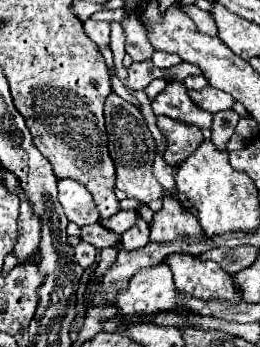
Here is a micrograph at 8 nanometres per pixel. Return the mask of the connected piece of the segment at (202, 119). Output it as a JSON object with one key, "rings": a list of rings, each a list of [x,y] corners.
{"rings":[[[168,83],[162,93],[150,99],[150,105],[156,115],[168,115],[188,125],[196,125],[200,129],[212,129],[212,113],[200,109],[188,95],[184,83]]]}

